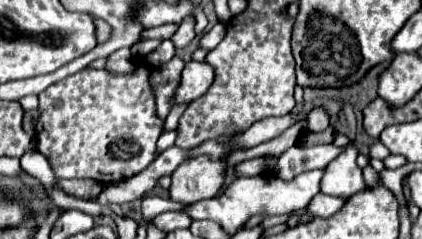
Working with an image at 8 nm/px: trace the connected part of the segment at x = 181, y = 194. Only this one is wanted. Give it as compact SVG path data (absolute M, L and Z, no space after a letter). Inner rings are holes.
M195 156L173 172L169 196L171 200L183 204L195 204L205 198L215 198L225 184L225 172L225 158L211 160L209 156Z

